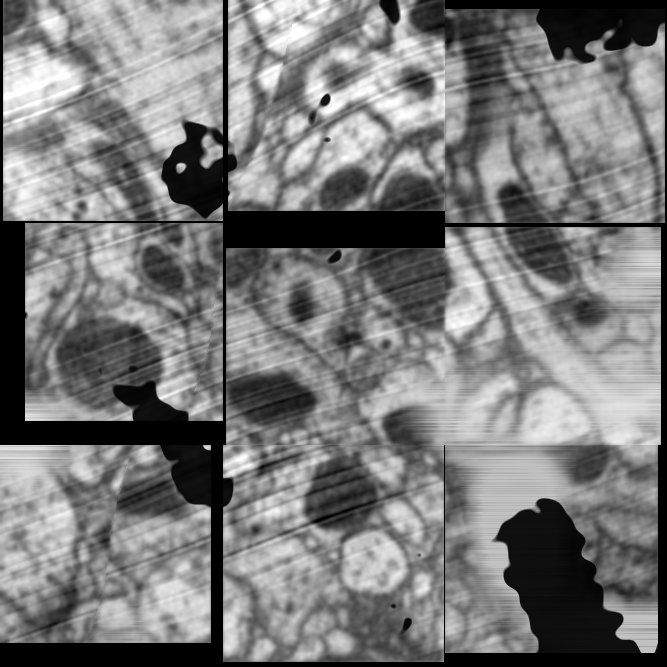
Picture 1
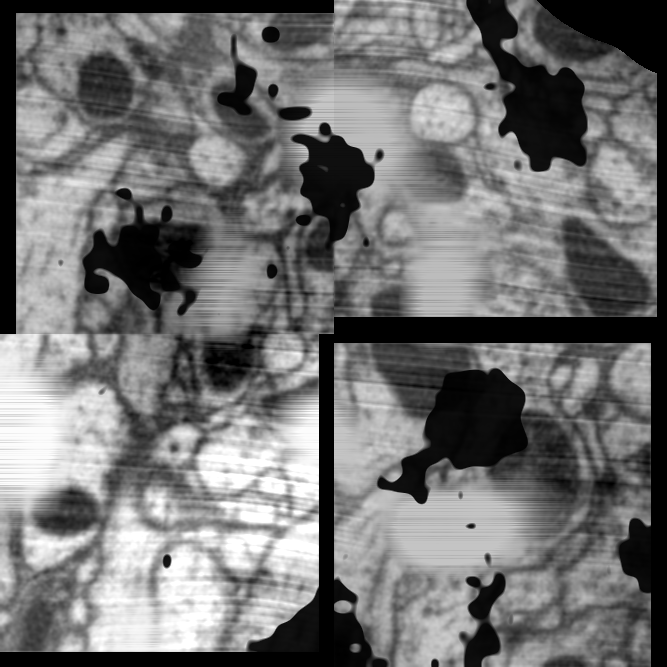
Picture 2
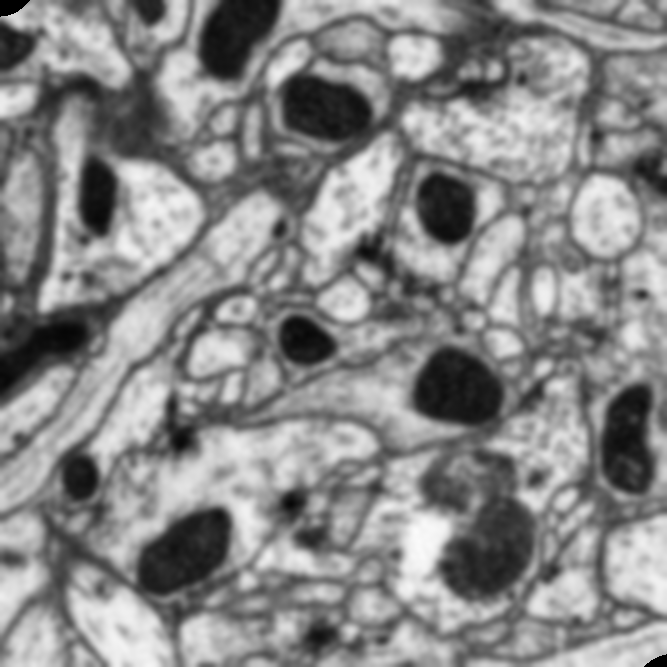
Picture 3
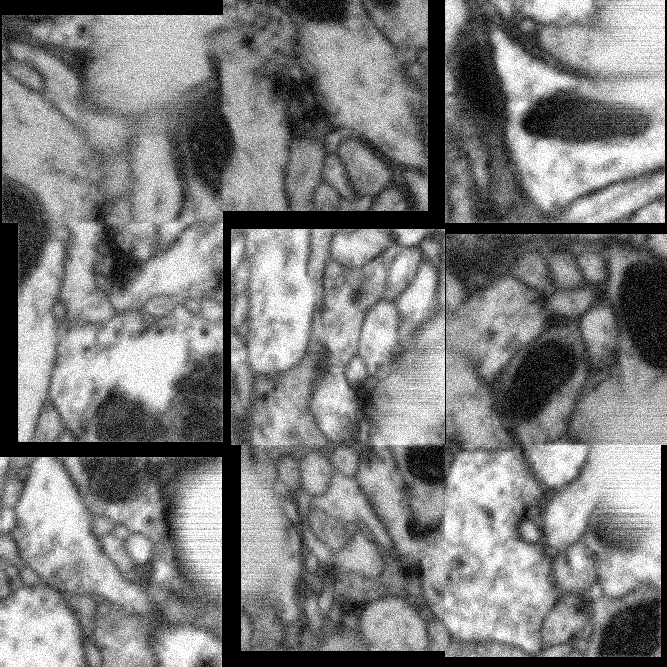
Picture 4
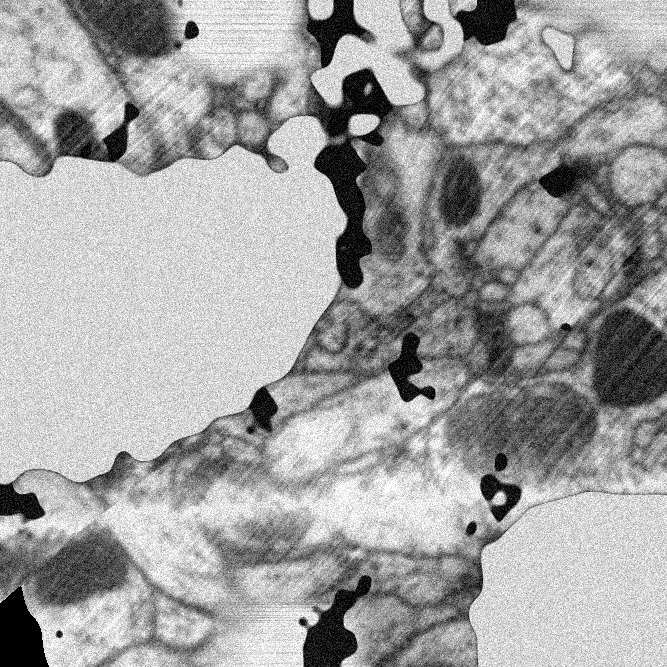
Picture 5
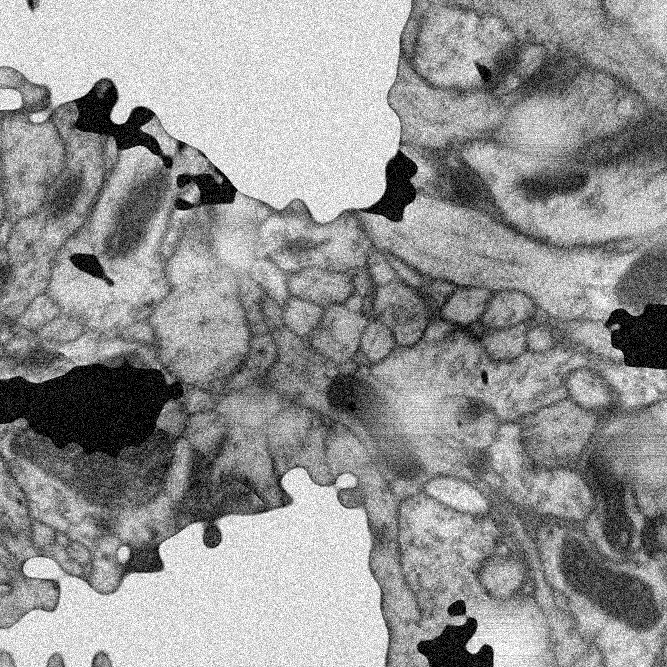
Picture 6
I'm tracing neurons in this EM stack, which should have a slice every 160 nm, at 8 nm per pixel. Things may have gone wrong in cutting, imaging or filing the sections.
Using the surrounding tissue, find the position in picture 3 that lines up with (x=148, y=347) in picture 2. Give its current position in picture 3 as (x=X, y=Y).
(x=259, y=217)

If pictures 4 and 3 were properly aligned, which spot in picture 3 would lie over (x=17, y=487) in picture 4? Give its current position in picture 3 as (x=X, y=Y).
(x=540, y=632)

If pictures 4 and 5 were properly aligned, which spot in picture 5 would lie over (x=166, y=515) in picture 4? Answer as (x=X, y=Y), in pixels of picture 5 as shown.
(x=606, y=422)

